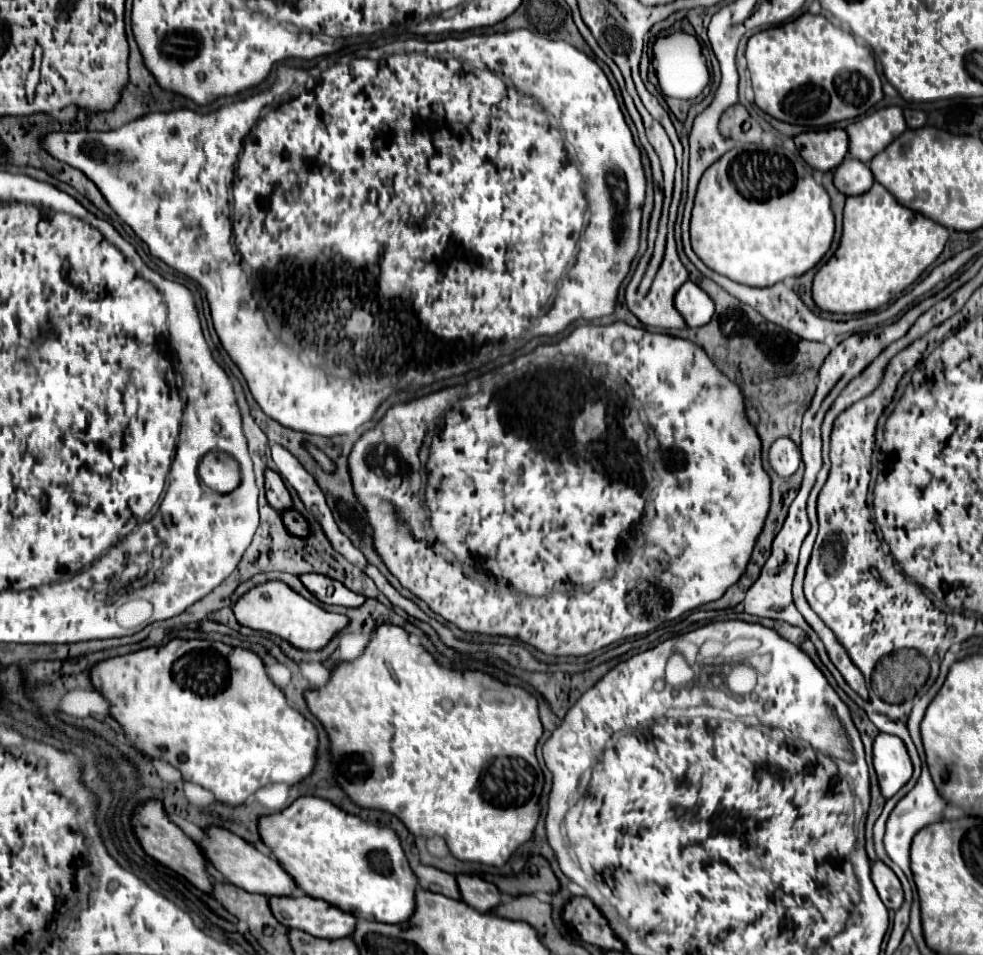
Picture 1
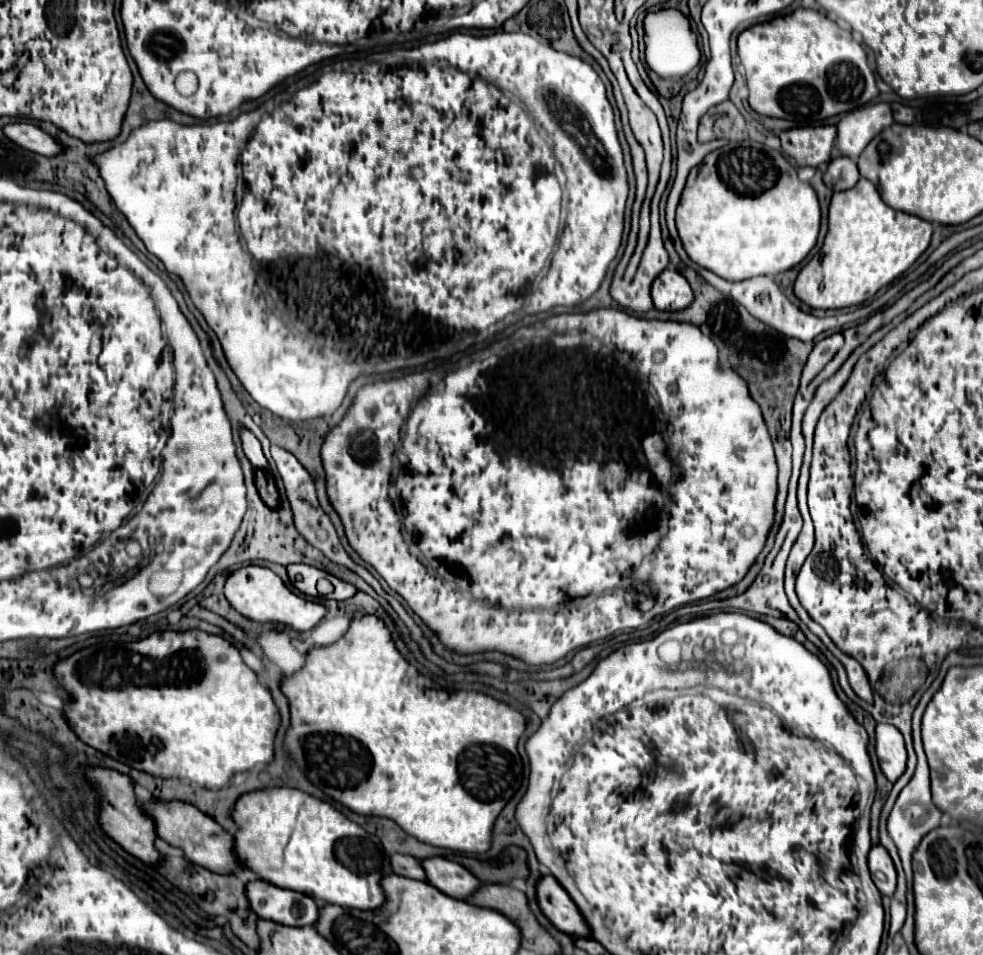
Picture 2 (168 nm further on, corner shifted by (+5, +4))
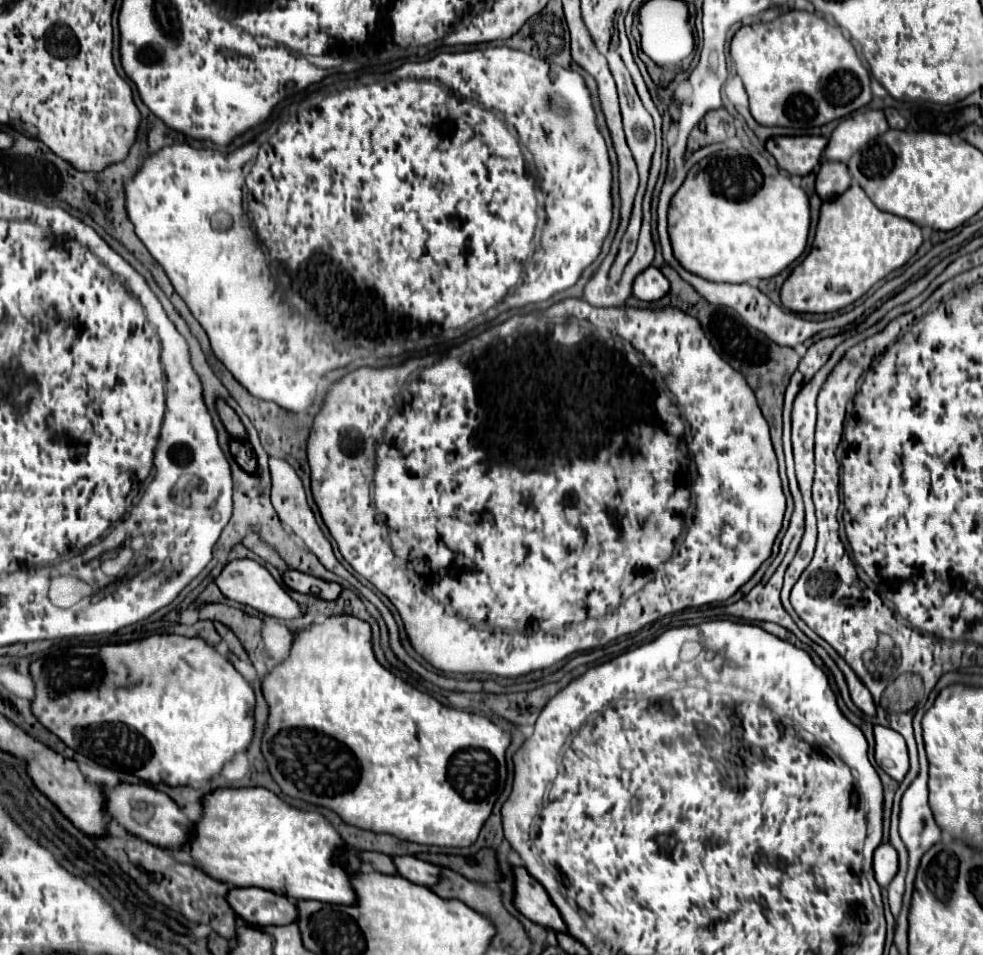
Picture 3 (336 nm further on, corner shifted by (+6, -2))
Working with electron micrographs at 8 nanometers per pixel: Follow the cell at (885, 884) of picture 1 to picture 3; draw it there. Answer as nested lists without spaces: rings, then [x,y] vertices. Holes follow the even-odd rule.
[[[883,843],[881,847],[877,847],[873,857],[873,869],[877,883],[881,887],[887,887],[897,873],[897,851],[891,843]]]

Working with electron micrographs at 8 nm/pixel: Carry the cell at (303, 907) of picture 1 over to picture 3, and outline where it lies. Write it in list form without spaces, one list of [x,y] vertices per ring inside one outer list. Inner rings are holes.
[[[233,887],[227,893],[227,903],[233,911],[253,925],[283,925],[297,919],[295,903],[287,897],[257,887]]]

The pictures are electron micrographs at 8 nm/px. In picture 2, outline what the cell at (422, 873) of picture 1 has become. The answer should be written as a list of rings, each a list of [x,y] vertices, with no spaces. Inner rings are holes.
[[[392,855],[392,865],[394,865],[394,873],[402,875],[402,877],[410,877],[410,879],[418,879],[418,881],[428,881],[426,879],[426,871],[420,865],[420,861],[416,857],[410,855]]]

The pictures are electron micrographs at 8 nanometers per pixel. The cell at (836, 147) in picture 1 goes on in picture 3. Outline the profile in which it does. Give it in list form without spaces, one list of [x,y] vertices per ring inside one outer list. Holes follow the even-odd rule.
[[[815,135],[801,137],[771,137],[765,141],[765,149],[777,159],[777,165],[789,175],[809,175],[821,159],[827,139]]]

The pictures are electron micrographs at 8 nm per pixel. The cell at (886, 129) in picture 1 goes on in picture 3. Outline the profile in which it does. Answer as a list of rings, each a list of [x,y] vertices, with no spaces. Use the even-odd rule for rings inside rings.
[[[882,110],[857,111],[833,129],[823,155],[829,161],[847,163],[849,155],[853,155],[857,147],[863,147],[869,139],[885,133],[887,129],[889,125],[885,123]]]

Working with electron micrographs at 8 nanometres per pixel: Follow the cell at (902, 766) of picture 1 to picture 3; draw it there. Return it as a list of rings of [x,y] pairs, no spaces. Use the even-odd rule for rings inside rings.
[[[875,725],[873,733],[875,733],[877,765],[895,781],[903,781],[903,777],[909,771],[909,755],[907,755],[905,739],[897,731],[881,725]]]

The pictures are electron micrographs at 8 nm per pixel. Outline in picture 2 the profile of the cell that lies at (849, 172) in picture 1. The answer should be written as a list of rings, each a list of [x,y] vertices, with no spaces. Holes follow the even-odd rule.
[[[836,157],[828,163],[828,169],[824,173],[824,183],[832,191],[846,191],[852,189],[860,179],[858,165],[848,157]]]

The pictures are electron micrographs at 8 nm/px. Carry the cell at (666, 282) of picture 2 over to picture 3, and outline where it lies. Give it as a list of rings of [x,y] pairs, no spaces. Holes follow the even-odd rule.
[[[647,267],[633,281],[633,295],[641,301],[655,301],[669,291],[669,281],[657,267]]]

